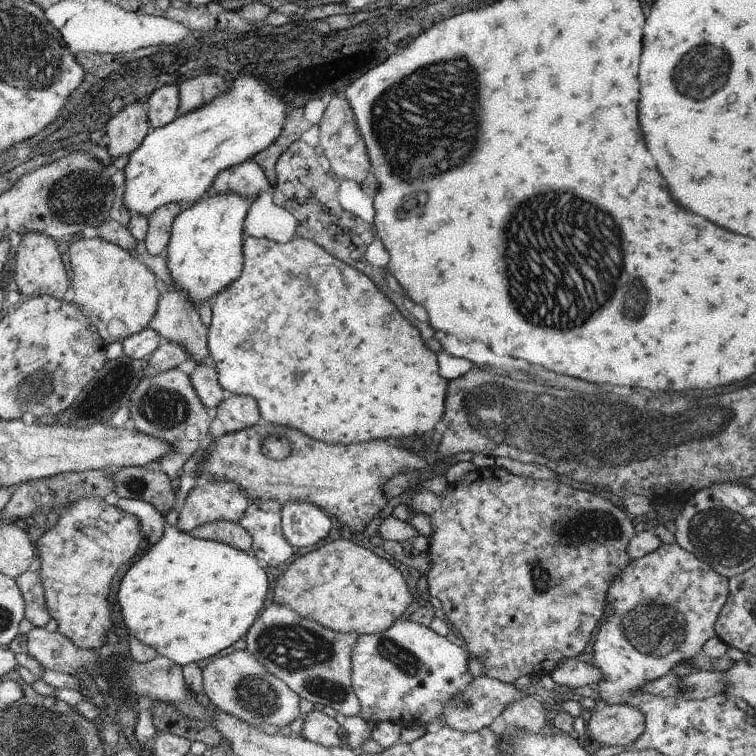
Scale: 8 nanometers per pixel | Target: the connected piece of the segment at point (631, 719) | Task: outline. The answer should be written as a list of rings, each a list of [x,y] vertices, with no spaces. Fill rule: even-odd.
[[[605,704],[591,716],[585,716],[585,732],[587,742],[609,748],[629,748],[645,732],[645,716],[629,704]]]

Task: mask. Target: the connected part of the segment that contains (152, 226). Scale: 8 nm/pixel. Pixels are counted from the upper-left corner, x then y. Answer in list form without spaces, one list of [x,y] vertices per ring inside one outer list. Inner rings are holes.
[[[167,204],[167,206],[161,206],[157,210],[153,210],[153,214],[147,216],[147,234],[143,238],[143,244],[145,244],[145,250],[151,254],[151,256],[159,256],[161,248],[167,246],[167,240],[169,240],[169,232],[171,232],[171,224],[173,220],[177,218],[177,206],[175,204]]]

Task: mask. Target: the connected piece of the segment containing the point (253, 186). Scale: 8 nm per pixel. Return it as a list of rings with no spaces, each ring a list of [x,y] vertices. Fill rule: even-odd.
[[[245,160],[239,166],[229,166],[225,170],[221,170],[211,184],[213,192],[217,194],[239,194],[245,196],[249,200],[255,200],[259,196],[259,192],[271,192],[271,184],[267,182],[263,170],[253,162],[253,160]]]

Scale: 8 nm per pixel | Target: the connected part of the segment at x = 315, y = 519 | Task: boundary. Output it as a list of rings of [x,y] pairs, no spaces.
[[[287,502],[281,506],[281,532],[293,548],[315,546],[327,536],[331,522],[327,512],[309,502]]]

